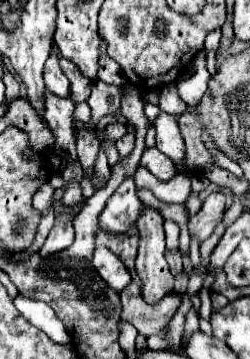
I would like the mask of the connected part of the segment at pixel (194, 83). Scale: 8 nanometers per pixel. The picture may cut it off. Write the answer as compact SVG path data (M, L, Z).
M202 52L200 56L196 56L196 74L192 74L188 78L180 78L174 82L180 98L188 104L191 112L196 112L196 102L206 92L208 78L210 78L210 74L206 70L206 54Z

